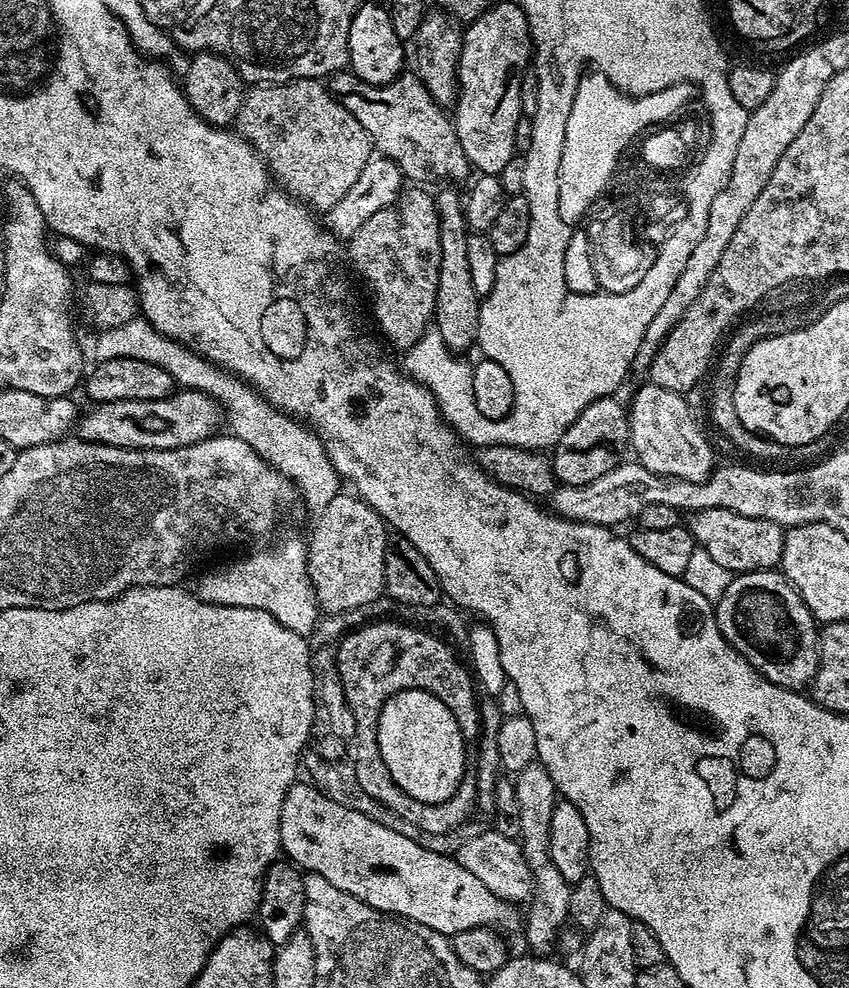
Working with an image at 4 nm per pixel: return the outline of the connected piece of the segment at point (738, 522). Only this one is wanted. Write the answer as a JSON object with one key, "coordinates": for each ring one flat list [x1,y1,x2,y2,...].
{"coordinates":[[725,508,698,510,691,513,687,520,686,527,696,540,696,547,706,550,710,558,716,559,734,574,767,572,779,565,786,531,783,524,770,522,766,518,750,518,746,514,738,514]]}

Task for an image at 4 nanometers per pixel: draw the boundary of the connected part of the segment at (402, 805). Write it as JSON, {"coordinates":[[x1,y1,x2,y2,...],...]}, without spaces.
{"coordinates":[[384,618,379,622,365,624,348,633,335,645,338,674,341,676,350,724,352,720,350,771,366,794,370,794,371,798,387,809,394,810,404,821,427,833,449,833,473,819,477,811,475,771,465,771,458,790,446,802,427,804,410,798,410,794,406,794,406,790,402,790,398,782,390,778,390,770,384,768,380,747,376,744,378,718,382,714,382,706,394,694,411,688,426,690,452,711,460,723,465,741,476,742,481,735,478,692,469,669,464,664,460,665,459,658,448,649,451,647,441,637,423,627,408,622,395,624,394,621,392,618]]}

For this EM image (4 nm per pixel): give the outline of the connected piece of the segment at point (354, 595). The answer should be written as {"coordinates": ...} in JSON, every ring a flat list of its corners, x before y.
{"coordinates":[[341,494,315,517,316,525,312,533,307,533,308,577,316,595,316,602,321,613,333,616,358,606,381,599,384,591,384,554,390,539,386,525,371,506,355,494]]}

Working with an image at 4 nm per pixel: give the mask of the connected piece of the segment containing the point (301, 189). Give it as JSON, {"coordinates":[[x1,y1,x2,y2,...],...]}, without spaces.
{"coordinates":[[294,80,287,84,256,86,245,95,242,106,234,121,235,131,247,144,256,149,268,165,272,179,297,202,303,202,309,209,326,214,342,198,354,182,366,170,369,160,374,156,371,134,346,110,346,106,333,96,320,80]]}

